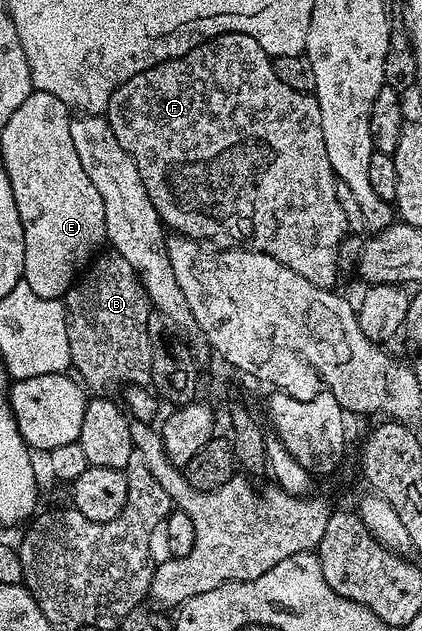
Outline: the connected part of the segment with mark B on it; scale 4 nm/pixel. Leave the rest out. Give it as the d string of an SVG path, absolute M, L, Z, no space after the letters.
M103 250L87 269L64 296L71 368L77 369L79 380L96 395L111 394L119 385L143 386L150 377L148 323L152 304L148 293L133 267L116 250Z

